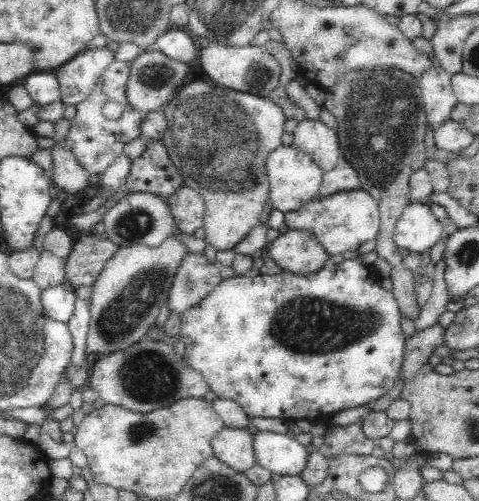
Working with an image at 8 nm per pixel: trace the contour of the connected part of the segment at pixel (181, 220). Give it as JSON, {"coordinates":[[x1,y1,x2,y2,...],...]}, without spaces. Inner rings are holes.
{"coordinates":[[183,185,177,192,167,197,174,219,174,227,182,234,193,235,196,229,203,227,205,204,201,194,195,189]]}

